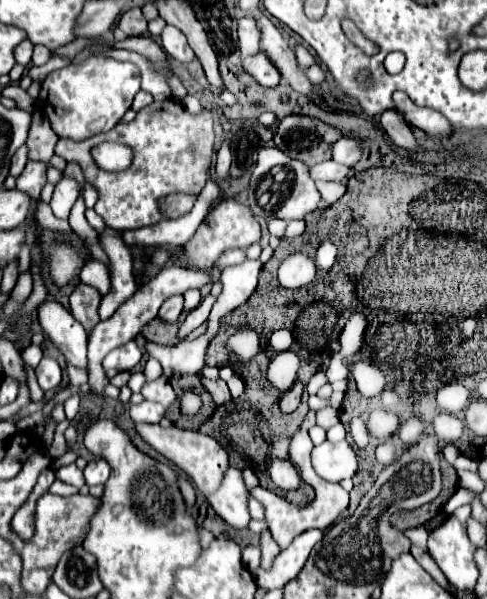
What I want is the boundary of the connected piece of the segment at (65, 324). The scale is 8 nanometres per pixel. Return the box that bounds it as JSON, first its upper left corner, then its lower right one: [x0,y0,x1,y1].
[39,301,87,371]

